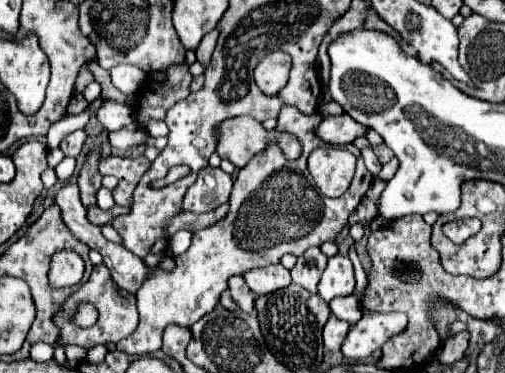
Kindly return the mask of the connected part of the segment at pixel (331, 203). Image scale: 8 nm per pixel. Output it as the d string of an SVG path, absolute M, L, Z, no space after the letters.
M284 105L276 121L278 123L274 131L296 135L296 139L302 143L302 155L290 161L284 157L278 143L270 141L264 151L254 155L238 171L230 195L228 215L208 229L196 231L192 235L192 245L188 251L180 257L174 257L176 269L172 273L164 273L156 267L150 273L150 279L146 279L144 287L140 287L136 293L140 325L132 335L118 341L118 351L128 355L148 355L158 351L162 347L164 329L170 323L190 327L200 317L210 313L232 275L278 263L286 253L302 255L308 247L318 247L324 241L336 241L338 233L348 225L348 217L356 211L374 179L364 165L360 151L354 145L346 145L346 149L356 157L356 173L346 195L330 199L320 193L306 169L308 155L316 149L316 145L322 145L322 141L312 135L314 127L320 123L320 113L304 115L296 107Z

